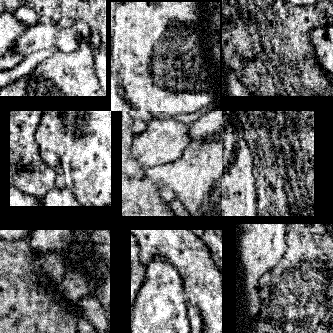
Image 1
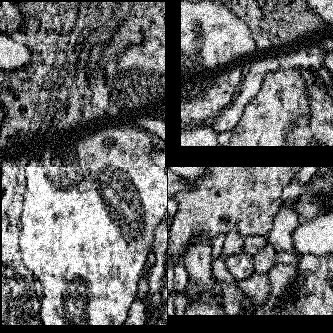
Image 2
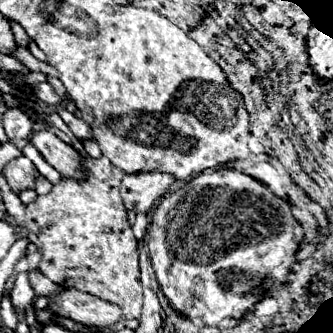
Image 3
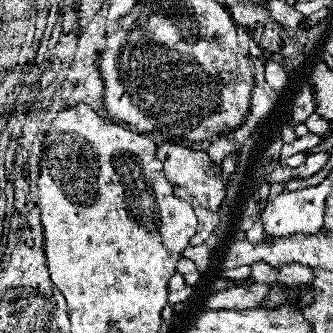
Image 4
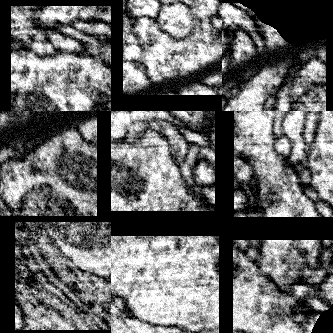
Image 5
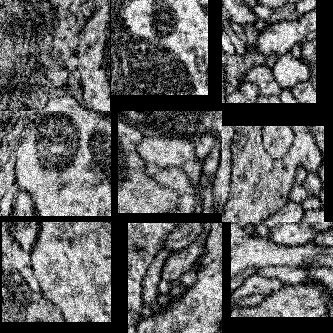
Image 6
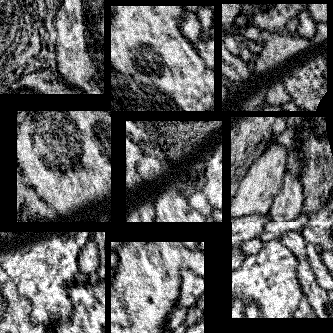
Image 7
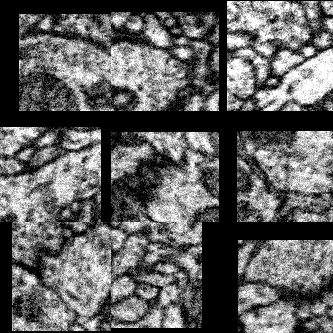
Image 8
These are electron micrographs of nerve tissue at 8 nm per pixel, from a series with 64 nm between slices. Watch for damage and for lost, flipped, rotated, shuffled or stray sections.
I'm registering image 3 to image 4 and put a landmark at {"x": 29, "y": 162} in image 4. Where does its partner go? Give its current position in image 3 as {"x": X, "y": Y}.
{"x": 249, "y": 77}

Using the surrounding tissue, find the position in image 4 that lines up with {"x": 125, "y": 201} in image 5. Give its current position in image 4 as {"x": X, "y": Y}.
{"x": 124, "y": 207}

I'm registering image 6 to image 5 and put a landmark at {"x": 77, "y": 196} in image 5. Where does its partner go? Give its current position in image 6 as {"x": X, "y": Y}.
{"x": 86, "y": 163}

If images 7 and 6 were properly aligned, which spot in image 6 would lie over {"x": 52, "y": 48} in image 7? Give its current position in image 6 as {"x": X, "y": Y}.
{"x": 72, "y": 73}

